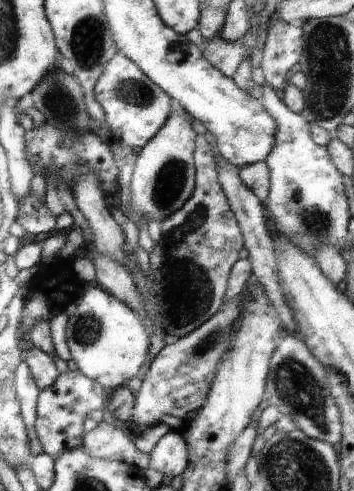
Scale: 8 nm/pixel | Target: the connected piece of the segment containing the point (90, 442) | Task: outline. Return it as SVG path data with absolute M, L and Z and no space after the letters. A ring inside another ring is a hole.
M100 422L83 439L84 452L90 452L95 458L106 460L124 460L126 464L147 469L149 454L140 452L130 431L124 431L113 422Z

